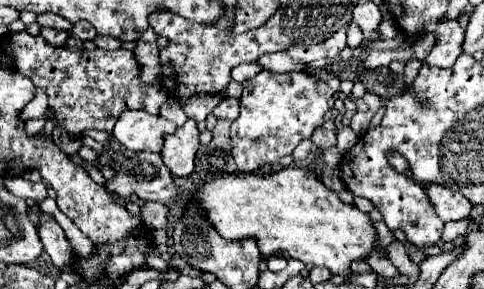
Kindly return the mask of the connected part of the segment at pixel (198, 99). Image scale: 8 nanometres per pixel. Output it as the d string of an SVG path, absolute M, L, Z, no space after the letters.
M212 94L212 96L190 96L190 100L180 100L184 112L188 118L194 118L196 122L206 120L206 116L222 102L222 94Z

